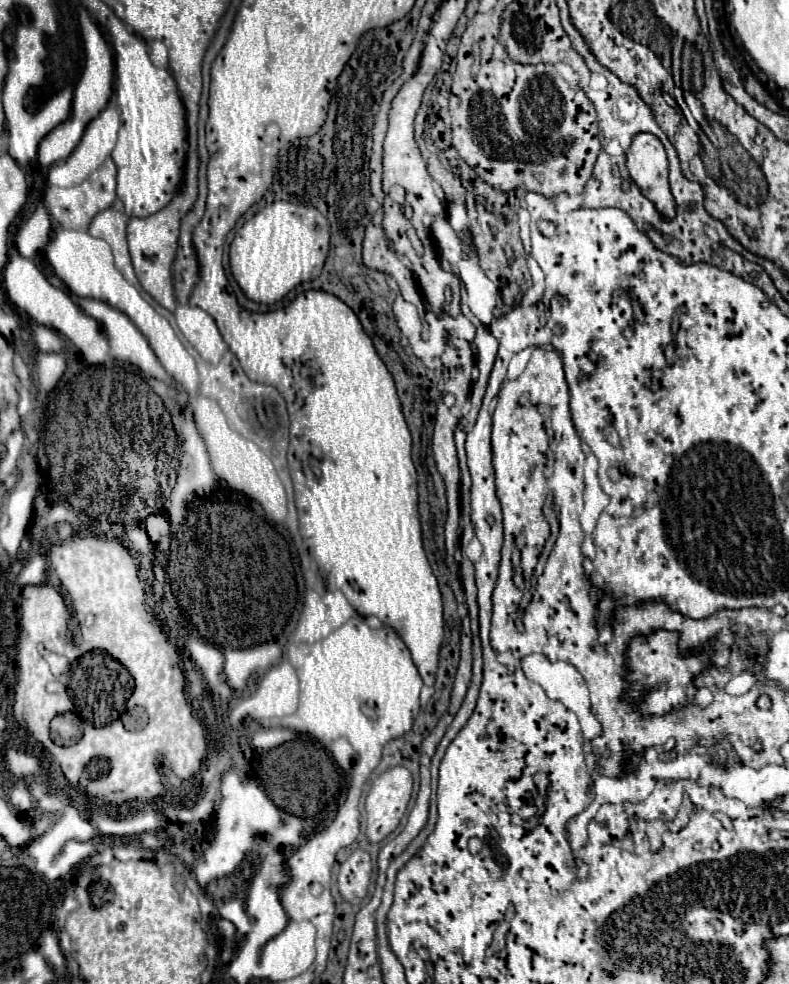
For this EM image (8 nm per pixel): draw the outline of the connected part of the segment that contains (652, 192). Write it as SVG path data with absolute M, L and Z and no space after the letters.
M641 132L633 138L627 152L627 168L641 192L661 210L665 218L675 216L675 200L669 190L669 162L661 140L655 134Z

